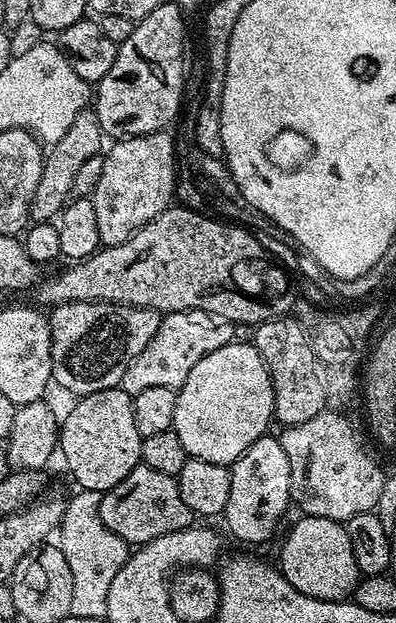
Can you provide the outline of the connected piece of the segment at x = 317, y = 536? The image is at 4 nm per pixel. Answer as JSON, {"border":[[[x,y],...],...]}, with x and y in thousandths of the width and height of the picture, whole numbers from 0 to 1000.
{"border":[[[763,827],[760,835],[740,841],[740,849],[720,860],[710,873],[710,900],[705,910],[712,921],[765,953],[808,963],[879,965],[902,944],[904,931],[914,929],[902,904],[896,902],[896,883],[886,883],[886,864],[876,864],[876,851],[869,839],[836,831],[795,831],[793,828]]]}

